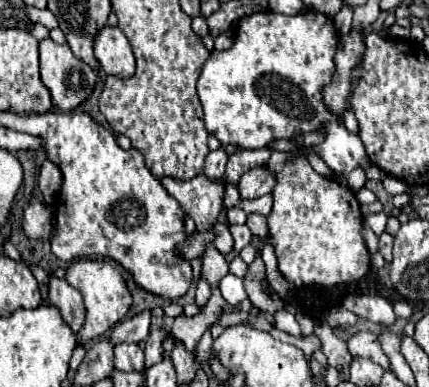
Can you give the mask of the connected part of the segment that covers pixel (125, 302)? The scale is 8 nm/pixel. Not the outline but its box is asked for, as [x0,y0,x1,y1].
[65,259,131,345]

